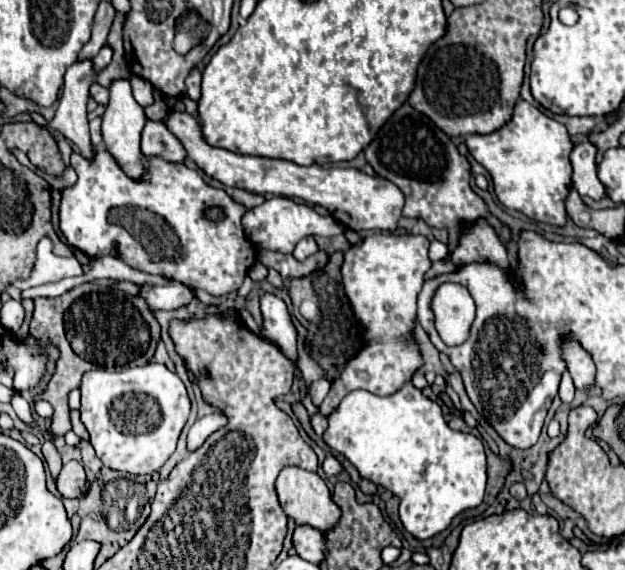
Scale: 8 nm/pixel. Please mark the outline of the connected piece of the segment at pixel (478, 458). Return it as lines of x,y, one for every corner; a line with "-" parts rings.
405,382
391,396
377,396
365,390
349,392
341,404
327,416
329,426
323,434
327,446
343,454
361,476
373,480
377,486
391,490
401,498
401,522
417,540
429,540
449,528
451,520
463,510
477,508
485,496
487,484
487,458
483,444
473,434
451,430
443,418
437,402
423,396
411,382

